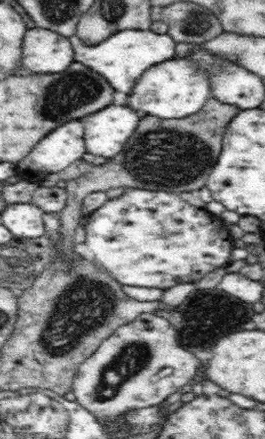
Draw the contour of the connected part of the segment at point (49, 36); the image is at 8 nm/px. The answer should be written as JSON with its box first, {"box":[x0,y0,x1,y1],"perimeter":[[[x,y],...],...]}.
{"box":[21,27,75,74],"perimeter":[[[38,27],[26,29],[21,54],[22,67],[37,74],[58,74],[75,61],[69,38]]]}

